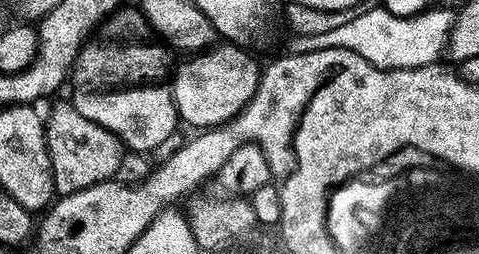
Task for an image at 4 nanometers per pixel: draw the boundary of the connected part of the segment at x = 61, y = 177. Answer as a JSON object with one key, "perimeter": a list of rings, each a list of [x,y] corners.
{"perimeter":[[[74,103],[55,104],[45,116],[47,158],[51,163],[51,182],[59,196],[68,196],[94,184],[112,179],[124,167],[125,145],[105,126],[89,122],[75,109]]]}

